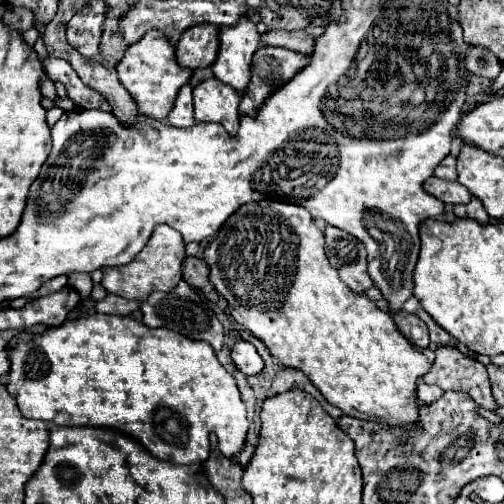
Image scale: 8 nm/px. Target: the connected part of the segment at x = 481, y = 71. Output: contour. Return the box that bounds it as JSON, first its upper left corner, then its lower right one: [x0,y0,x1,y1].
[466,46,502,78]

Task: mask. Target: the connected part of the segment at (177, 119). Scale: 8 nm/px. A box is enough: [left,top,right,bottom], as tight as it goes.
[168,84,196,128]

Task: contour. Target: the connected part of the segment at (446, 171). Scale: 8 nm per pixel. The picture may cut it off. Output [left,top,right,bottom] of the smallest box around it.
[434,156,456,180]

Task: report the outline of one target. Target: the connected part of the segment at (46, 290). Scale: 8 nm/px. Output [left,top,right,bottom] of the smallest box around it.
[38,276,66,296]

